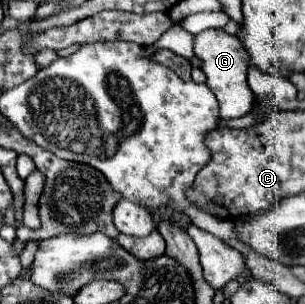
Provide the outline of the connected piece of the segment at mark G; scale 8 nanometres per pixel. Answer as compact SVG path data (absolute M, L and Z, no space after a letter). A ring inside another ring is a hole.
M208 29L196 35L194 43L196 57L202 59L202 71L206 73L206 85L216 95L220 103L220 119L234 119L246 115L254 105L254 93L248 87L246 81L246 69L248 69L248 55L244 45L236 35L228 35L222 29Z

